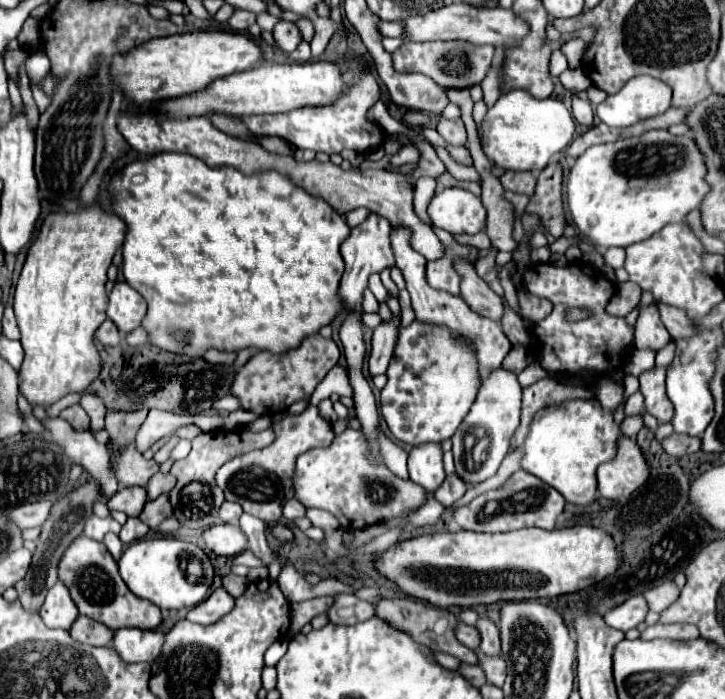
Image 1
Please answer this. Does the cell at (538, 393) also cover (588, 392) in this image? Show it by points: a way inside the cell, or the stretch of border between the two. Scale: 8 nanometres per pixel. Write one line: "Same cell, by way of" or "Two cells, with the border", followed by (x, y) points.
Same cell, by way of (544, 397)

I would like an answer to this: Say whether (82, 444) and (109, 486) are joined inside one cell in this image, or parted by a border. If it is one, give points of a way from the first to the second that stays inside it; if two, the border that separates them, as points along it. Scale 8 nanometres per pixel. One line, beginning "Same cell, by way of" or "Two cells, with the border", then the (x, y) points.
Same cell, by way of (97, 463)

